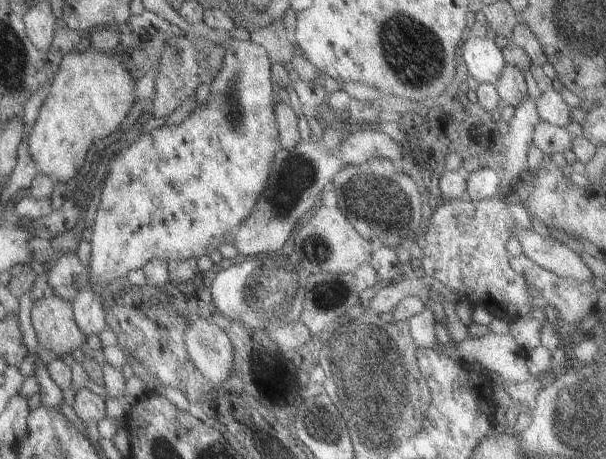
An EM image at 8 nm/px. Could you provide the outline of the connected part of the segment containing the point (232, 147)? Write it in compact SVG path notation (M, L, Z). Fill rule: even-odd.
M232 37L225 46L219 71L209 82L207 103L197 107L179 124L162 125L137 136L107 159L107 177L89 229L91 249L86 265L87 283L77 287L75 297L70 301L73 321L85 337L98 336L106 326L101 295L97 293L107 283L143 267L149 259L180 262L197 259L200 255L209 256L224 244L224 234L229 235L249 217L257 197L265 189L273 153L280 147L275 137L277 130L273 113L279 97L270 81L270 67L263 47L251 43L251 40Z

